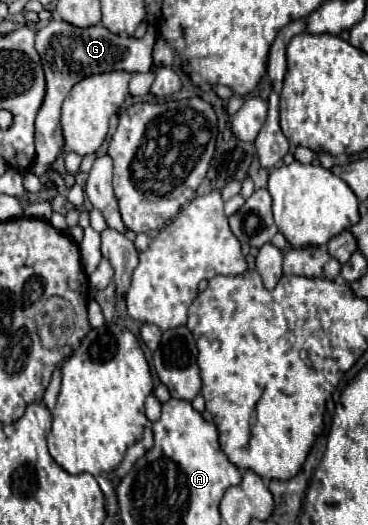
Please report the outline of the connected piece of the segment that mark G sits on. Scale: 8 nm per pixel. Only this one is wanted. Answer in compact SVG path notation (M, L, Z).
M53 18L47 26L39 28L35 34L35 48L41 56L43 70L45 70L45 98L35 118L35 148L37 148L37 162L33 172L37 176L43 176L47 168L51 168L51 162L61 154L63 136L59 132L59 112L65 96L69 90L81 82L87 76L95 74L107 74L115 70L125 72L149 72L153 66L153 46L155 46L155 28L149 26L147 34L143 38L133 36L117 36L109 32L105 26L89 26L89 28L77 28L73 24L67 24L61 18Z

